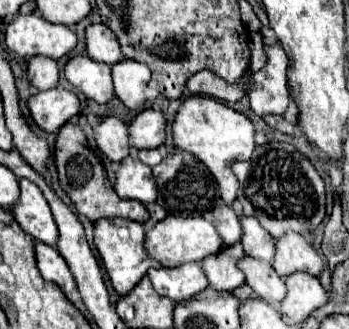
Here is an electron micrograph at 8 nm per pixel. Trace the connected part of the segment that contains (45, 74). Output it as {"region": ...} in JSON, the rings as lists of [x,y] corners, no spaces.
{"region":[[[32,56],[28,62],[28,80],[38,90],[50,90],[58,84],[58,64],[48,56]]]}

